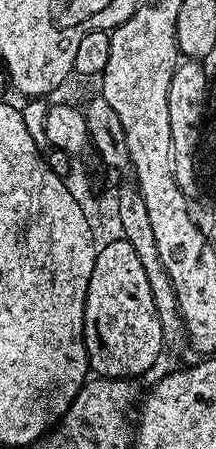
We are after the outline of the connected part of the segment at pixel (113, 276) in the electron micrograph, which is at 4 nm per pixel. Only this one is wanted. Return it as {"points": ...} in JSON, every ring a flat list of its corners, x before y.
{"points":[[116,238,98,247,85,295,84,322,89,367,97,376,138,378,163,356,159,316,149,281,127,240]]}

